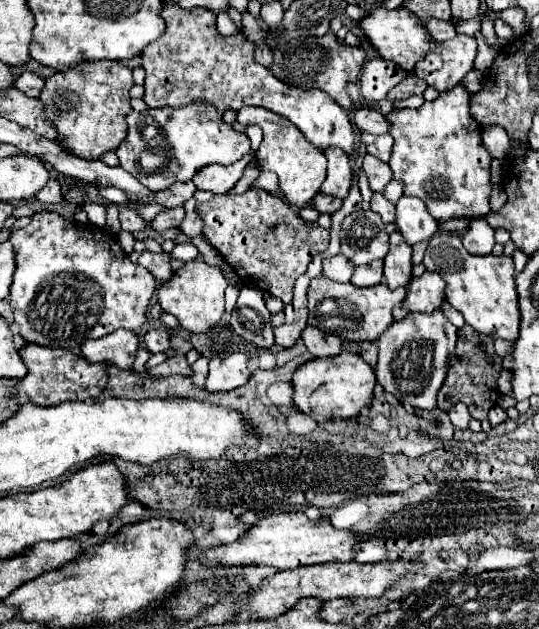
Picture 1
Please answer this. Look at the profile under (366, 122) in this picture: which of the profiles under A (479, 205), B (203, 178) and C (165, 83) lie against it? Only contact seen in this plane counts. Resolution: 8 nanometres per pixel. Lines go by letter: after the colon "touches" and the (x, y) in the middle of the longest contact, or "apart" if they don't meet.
A: touches (390, 122)
B: apart
C: touches (352, 121)

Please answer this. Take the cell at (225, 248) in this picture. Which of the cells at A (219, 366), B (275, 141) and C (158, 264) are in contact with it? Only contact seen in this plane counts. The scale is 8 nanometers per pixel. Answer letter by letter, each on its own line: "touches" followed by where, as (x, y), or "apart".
A: apart
B: touches (288, 203)
C: apart

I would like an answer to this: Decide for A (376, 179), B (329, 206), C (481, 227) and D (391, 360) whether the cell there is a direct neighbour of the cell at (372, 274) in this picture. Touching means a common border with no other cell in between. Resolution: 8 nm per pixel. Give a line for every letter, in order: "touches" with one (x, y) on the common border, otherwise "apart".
A: apart
B: apart
C: apart
D: apart

